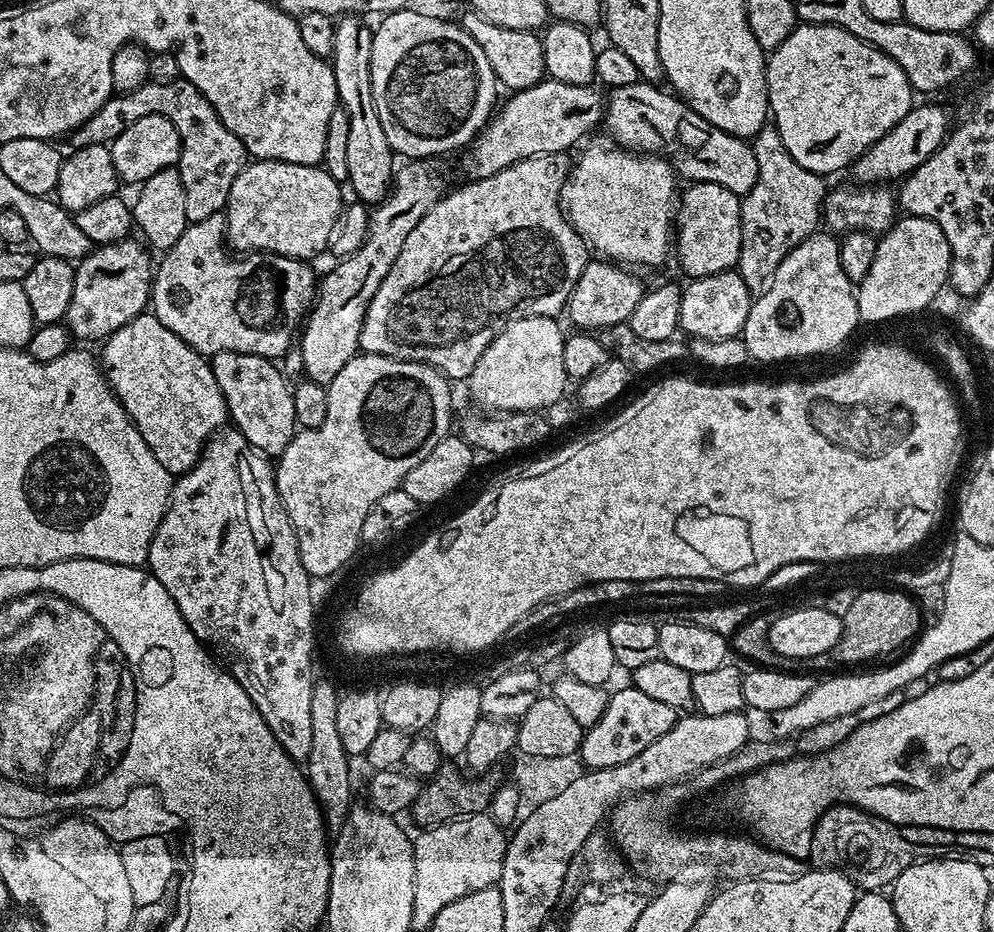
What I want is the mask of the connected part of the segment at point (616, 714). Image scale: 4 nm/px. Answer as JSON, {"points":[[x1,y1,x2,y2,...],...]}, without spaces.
{"points":[[625,686,609,695,608,705,602,718,598,718,593,728,585,731,578,756,589,769,618,766,622,762,630,762,634,754,642,754,642,750,650,746,650,742,662,738,666,730,673,728,677,719,677,709,649,698,647,694,642,694,642,690]]}

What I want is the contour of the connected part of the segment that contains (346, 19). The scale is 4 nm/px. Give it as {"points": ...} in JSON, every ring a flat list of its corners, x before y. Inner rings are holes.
{"points":[[345,14,335,21,336,33,330,63,334,70,334,86,339,107,344,109,348,119,347,139,347,183,352,184,352,192,357,201,368,206,375,206,388,195,394,179,394,153,386,142,386,133,382,130,382,122,378,119,378,106,374,106,374,86,372,85,372,34,373,29,363,24,361,17,356,14]]}

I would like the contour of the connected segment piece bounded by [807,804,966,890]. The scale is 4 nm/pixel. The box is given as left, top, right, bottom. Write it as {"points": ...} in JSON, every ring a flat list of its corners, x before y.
{"points":[[836,804,827,808,818,818,810,838,807,859,817,868,848,869,855,883,864,890,887,889,910,866,921,860,951,860,965,855,965,849,957,842,952,845,915,845,903,837,901,829,851,804]]}

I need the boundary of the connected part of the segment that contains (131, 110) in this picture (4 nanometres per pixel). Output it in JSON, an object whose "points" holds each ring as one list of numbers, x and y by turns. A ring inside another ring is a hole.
{"points":[[183,78,174,82,154,82,138,86,138,90,113,94,113,96,101,106,98,114,94,114,75,132,71,133,70,141,73,149,86,148,90,144,105,143,104,128,119,130,138,122,138,118,148,116,151,113,164,116,180,131,180,177,182,178,182,190,186,190,186,218,189,224,202,222,202,218,210,218,215,212,224,212,230,186,234,186,234,178,249,163,248,151,222,126,214,106,206,102,204,95,198,90,198,86,191,84]]}

